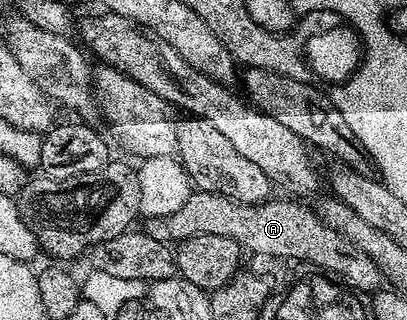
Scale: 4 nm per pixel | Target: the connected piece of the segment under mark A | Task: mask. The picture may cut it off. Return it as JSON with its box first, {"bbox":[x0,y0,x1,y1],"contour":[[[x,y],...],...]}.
{"bbox":[145,190,384,294],"contour":[[[195,190],[181,210],[165,218],[150,218],[146,223],[145,231],[164,242],[188,240],[201,234],[217,234],[220,238],[233,238],[233,242],[237,242],[244,253],[280,256],[283,260],[304,260],[315,267],[312,269],[322,270],[363,294],[374,293],[384,283],[383,273],[373,258],[369,258],[369,254],[357,250],[349,238],[337,234],[337,230],[329,227],[314,207],[306,208],[295,200],[272,198],[262,204],[238,204],[221,194]]]}

